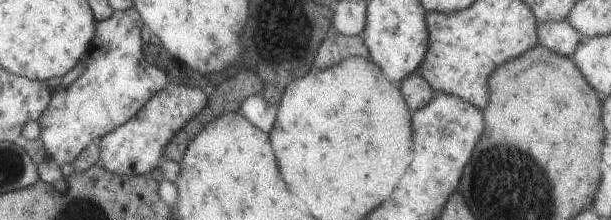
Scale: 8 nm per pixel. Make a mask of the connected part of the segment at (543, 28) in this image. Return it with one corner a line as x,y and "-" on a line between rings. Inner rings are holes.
567,20
540,22
538,25
538,45
562,56
573,57
582,36

